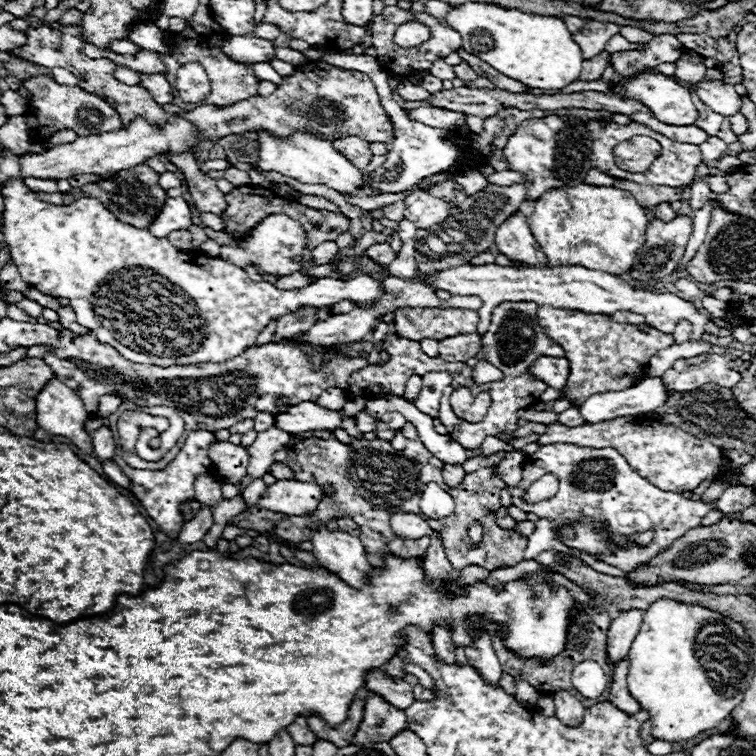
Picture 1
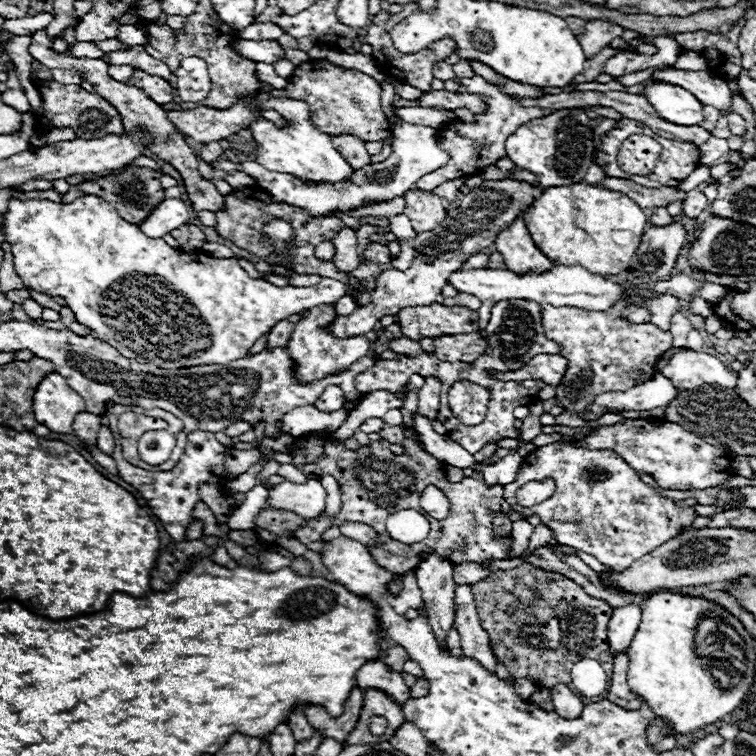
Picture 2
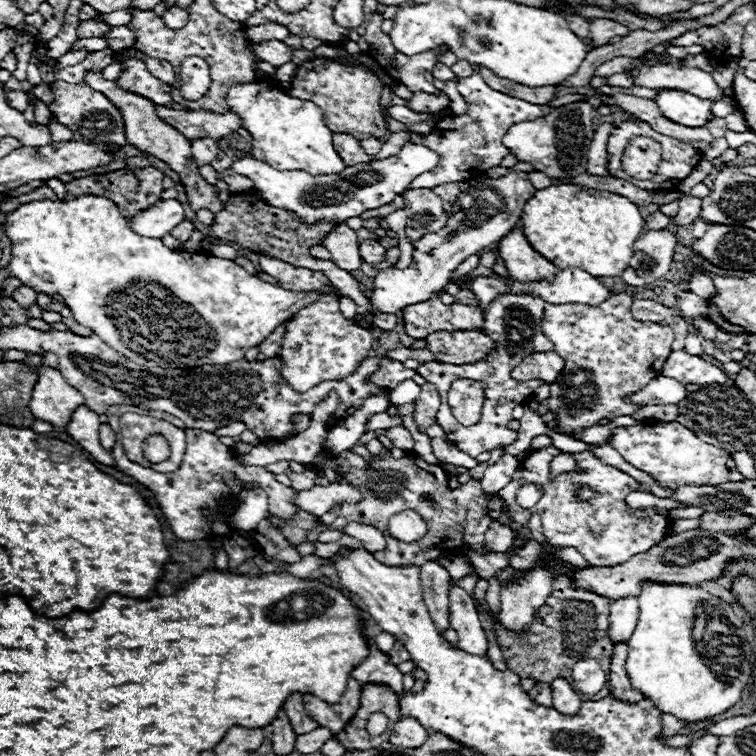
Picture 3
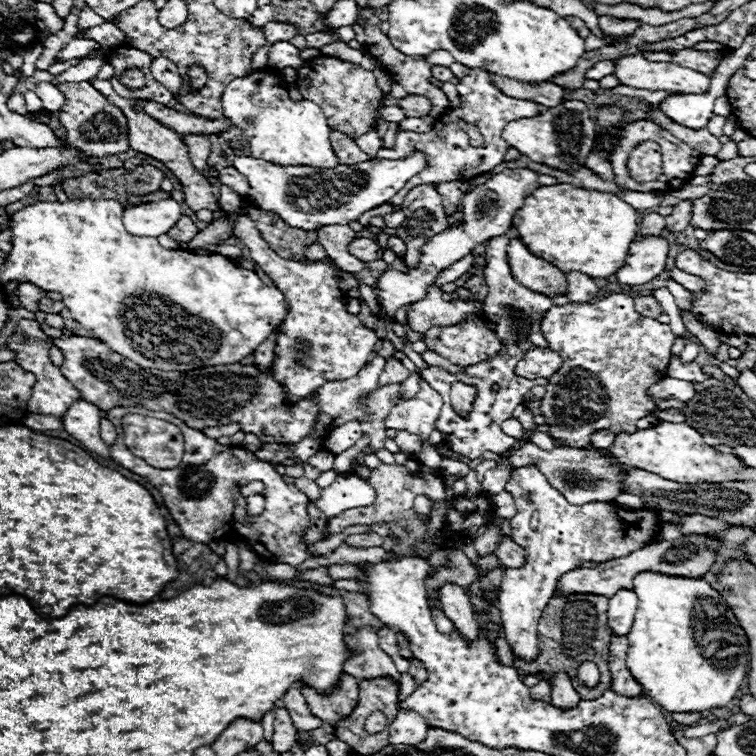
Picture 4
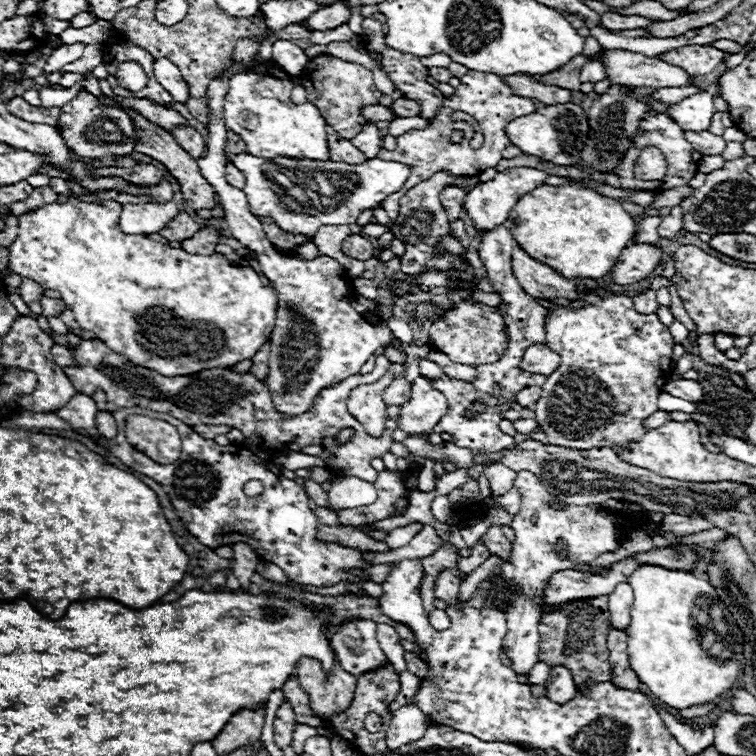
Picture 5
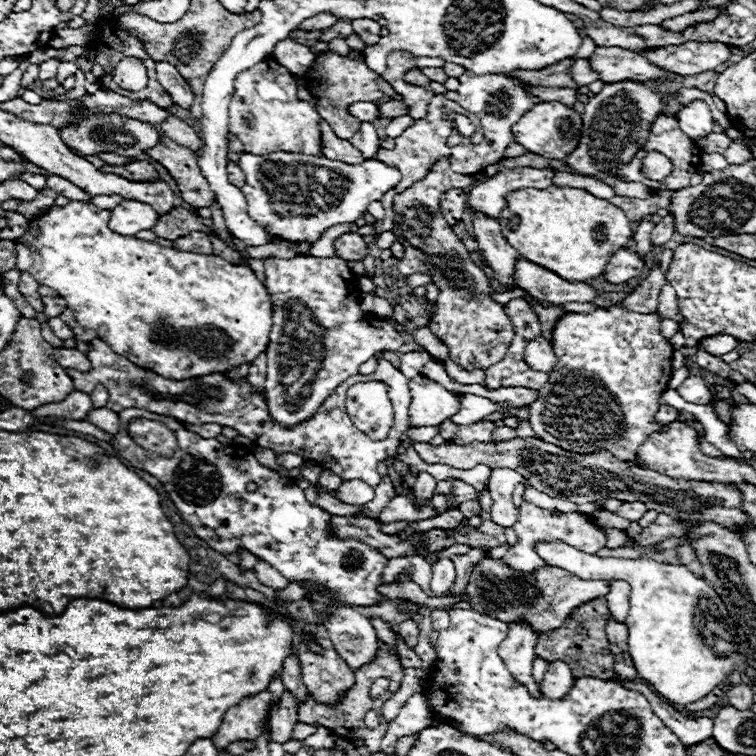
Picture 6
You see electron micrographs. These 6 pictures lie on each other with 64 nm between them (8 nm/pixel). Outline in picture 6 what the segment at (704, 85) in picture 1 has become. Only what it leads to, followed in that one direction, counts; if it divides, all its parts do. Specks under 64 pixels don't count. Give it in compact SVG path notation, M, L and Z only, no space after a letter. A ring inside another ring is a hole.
M598 46L596 52L588 58L588 64L594 72L600 72L602 82L620 82L620 80L658 80L666 74L672 74L668 70L662 70L644 56L624 50L624 48L602 48Z

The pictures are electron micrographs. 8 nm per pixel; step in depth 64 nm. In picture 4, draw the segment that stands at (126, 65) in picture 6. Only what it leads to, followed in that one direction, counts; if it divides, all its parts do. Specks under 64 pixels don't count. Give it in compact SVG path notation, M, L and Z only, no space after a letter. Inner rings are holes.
M130 68L130 70L124 70L124 72L122 72L120 82L122 82L126 88L140 88L145 84L145 77L138 68Z

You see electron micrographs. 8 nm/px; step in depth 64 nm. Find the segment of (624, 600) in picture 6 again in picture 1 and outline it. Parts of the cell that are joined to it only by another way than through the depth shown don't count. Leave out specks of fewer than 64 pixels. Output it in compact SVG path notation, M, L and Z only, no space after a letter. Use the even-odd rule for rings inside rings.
M636 608L624 610L612 620L608 630L608 660L612 664L628 656L630 644L638 634L640 624L642 624L642 610L636 610Z

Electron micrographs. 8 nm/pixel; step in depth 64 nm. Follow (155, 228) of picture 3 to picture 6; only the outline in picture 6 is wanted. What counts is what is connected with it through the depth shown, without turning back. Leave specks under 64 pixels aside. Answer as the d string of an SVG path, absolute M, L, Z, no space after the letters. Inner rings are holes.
M124 200L116 208L112 208L108 224L110 228L114 228L114 232L120 232L122 236L134 236L140 230L150 230L158 222L158 218L160 216L148 204Z

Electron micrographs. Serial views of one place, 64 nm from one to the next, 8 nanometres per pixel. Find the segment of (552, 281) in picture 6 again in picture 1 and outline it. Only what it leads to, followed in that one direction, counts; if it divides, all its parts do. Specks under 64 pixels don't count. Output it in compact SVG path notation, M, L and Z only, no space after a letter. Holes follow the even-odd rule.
M516 212L516 216L510 216L498 230L496 230L496 248L500 254L510 258L512 262L518 262L522 266L532 264L548 264L544 252L532 238L532 232L528 228L528 220L524 214Z

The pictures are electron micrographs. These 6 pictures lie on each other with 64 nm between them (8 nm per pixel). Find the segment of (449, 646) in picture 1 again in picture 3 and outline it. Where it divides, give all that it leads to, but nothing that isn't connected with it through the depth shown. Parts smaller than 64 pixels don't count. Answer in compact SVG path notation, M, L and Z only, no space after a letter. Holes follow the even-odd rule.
M426 562L422 566L422 586L424 586L424 602L428 612L442 632L450 626L448 622L448 588L450 588L450 574L446 568L438 566L436 562Z

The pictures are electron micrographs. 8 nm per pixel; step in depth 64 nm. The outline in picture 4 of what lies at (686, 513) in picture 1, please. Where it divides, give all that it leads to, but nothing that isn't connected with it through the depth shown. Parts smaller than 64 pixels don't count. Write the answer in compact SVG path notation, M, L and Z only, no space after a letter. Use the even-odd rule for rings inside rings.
M536 468L514 470L506 490L512 492L518 508L516 516L510 518L510 538L526 550L528 560L520 568L504 568L498 608L502 612L504 638L508 640L512 654L520 660L534 660L538 652L536 626L542 610L552 598L558 576L578 568L582 562L606 562L642 548L654 538L658 518L652 510L626 510L616 502L590 502L584 506L568 504ZM534 512L540 520L536 530L530 528L530 518Z

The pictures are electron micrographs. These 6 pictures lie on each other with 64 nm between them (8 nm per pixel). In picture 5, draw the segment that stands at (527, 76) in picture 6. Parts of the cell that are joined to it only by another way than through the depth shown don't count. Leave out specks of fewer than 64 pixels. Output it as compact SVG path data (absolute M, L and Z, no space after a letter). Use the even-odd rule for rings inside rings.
M576 56L576 60L570 60L564 64L564 68L558 68L556 72L550 72L548 76L530 76L532 80L540 80L542 84L556 84L560 88L568 90L580 90L580 66L586 60L596 60L596 56Z

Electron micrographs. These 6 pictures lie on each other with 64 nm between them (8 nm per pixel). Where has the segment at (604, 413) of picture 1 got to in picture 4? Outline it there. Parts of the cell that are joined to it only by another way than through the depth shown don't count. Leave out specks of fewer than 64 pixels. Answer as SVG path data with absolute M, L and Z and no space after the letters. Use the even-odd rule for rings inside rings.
M666 376L664 380L660 380L658 384L654 384L650 388L650 394L660 400L660 398L672 398L672 400L692 400L696 396L696 388L692 382L686 382L686 380L676 380L676 378L670 378Z

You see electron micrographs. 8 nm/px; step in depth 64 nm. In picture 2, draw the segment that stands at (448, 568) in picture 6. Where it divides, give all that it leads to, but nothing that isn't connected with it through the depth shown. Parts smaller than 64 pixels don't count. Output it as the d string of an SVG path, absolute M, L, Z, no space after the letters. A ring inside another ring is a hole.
M456 586L456 590L454 590L454 606L456 606L454 628L460 634L464 654L478 660L490 672L494 672L496 670L496 658L494 658L492 648L490 648L488 632L480 624L470 586Z

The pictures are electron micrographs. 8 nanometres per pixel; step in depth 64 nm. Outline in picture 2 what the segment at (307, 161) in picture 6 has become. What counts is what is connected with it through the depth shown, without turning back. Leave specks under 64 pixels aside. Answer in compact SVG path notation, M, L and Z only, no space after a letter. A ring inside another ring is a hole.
M398 120L398 124L392 130L396 136L396 140L394 140L396 148L388 160L352 170L352 176L348 176L346 180L336 182L336 184L328 184L328 182L312 182L310 184L304 180L296 180L294 176L266 170L256 160L240 162L240 164L224 160L224 162L218 162L218 168L226 170L226 172L228 170L248 172L248 176L254 176L258 186L264 188L272 196L272 200L280 200L282 204L292 204L296 208L298 206L306 208L308 212L312 212L312 216L334 216L336 212L348 214L350 210L364 208L370 202L386 202L386 200L392 200L396 196L404 196L408 190L414 188L418 178L422 178L428 172L438 170L440 166L444 166L448 162L448 154L436 146L438 130L434 130L430 126L406 124L402 120Z

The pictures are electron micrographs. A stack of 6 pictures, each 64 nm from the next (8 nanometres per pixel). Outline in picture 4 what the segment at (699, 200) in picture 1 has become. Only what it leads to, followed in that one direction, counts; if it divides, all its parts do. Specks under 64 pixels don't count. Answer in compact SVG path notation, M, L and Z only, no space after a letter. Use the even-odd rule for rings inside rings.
M682 200L680 204L674 206L674 212L670 216L666 216L666 230L676 234L676 232L684 232L688 228L690 222L690 212L692 212L692 204L690 200Z

